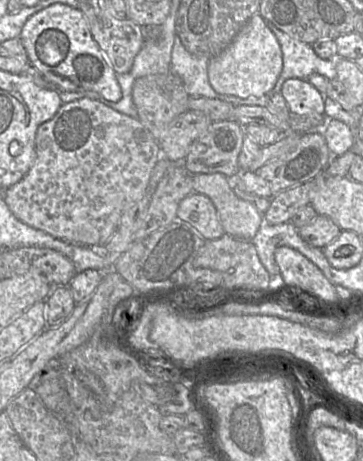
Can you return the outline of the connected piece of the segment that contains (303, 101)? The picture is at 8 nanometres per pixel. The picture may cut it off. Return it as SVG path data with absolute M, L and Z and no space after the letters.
M288 79L280 90L286 100L291 114L324 115L325 97L306 79Z

